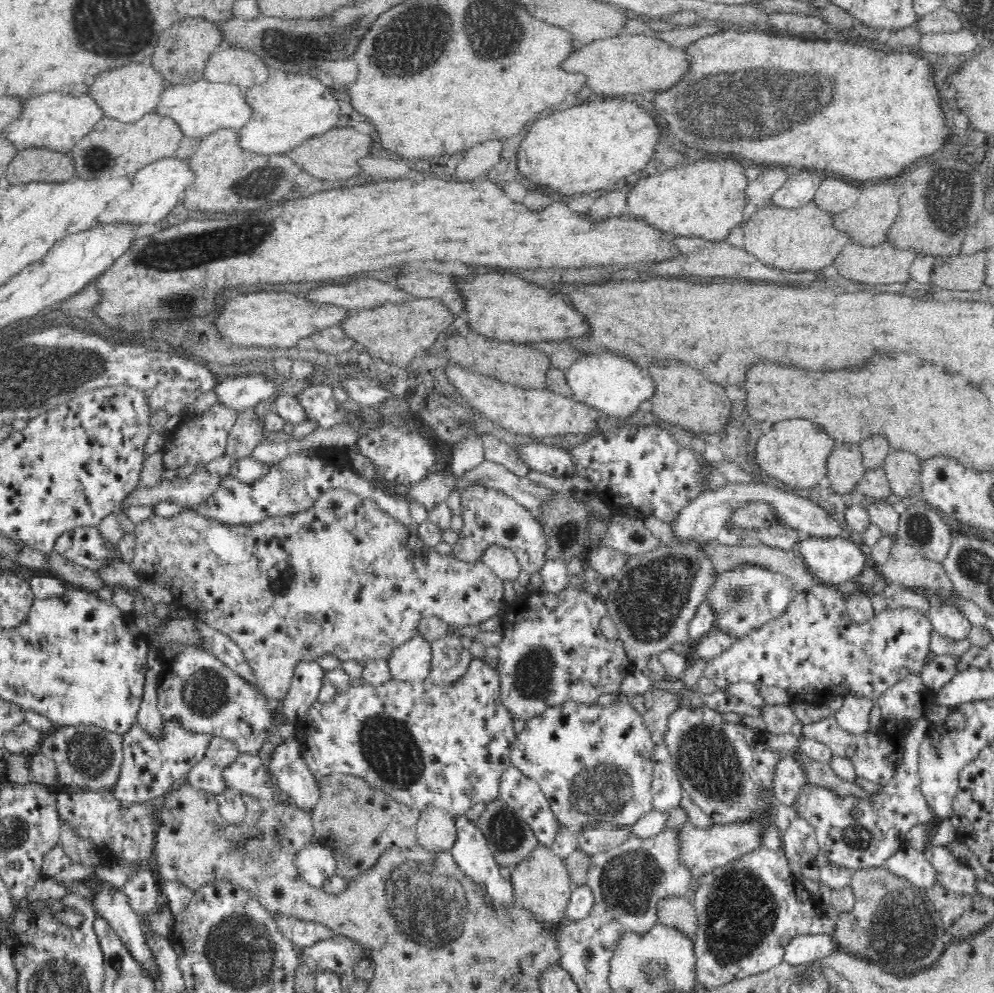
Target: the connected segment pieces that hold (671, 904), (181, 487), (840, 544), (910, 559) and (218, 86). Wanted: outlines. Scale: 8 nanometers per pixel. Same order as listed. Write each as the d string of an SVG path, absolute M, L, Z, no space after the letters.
M668 898L658 906L660 925L673 928L690 941L694 947L698 942L698 915L692 899Z
M204 469L197 470L194 474L178 481L162 482L154 489L147 488L134 494L125 504L150 505L160 499L178 499L186 509L190 509L194 503L210 496L218 486L219 476L210 474Z
M848 538L803 539L798 549L805 558L809 572L821 584L829 584L836 587L839 583L854 582L866 569L866 556L862 552L862 548Z
M893 539L887 562L879 567L886 583L899 586L934 586L953 593L952 582L942 569L942 564L923 556L914 545Z
M204 76L198 80L185 83L171 84L162 94L158 112L168 114L178 120L184 128L186 136L207 136L208 132L216 128L236 127L242 128L254 116L254 108L244 94L242 87L233 83L211 82Z

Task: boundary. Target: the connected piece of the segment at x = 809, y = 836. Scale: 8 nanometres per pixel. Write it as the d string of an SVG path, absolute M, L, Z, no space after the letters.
M796 816L780 838L781 847L789 861L792 860L800 866L814 863L819 853L819 845L816 831L806 819Z

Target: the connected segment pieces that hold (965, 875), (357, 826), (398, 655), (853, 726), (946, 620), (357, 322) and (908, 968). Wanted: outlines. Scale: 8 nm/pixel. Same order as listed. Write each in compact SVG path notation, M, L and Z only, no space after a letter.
M930 845L924 853L940 871L939 884L961 893L977 892L975 885L978 870L974 863L962 863L948 846Z
M344 771L324 773L319 778L319 789L320 800L310 814L312 830L319 836L320 845L331 850L337 862L336 873L340 876L344 875L346 880L351 881L353 876L370 868L387 846L397 844L401 847L410 847L416 843L415 824L421 811L398 801L360 775Z
M418 636L397 646L386 659L390 678L398 682L426 680L429 660L429 642Z
M854 693L846 694L843 699L842 708L834 713L838 723L856 733L866 730L873 707L872 700Z
M931 605L924 613L930 620L932 628L938 630L950 640L960 641L969 636L972 625L964 617L964 613L954 606L944 605L937 607Z
M408 298L399 303L385 302L365 309L349 309L339 320L343 335L362 344L374 358L408 364L416 348L430 348L440 332L449 332L455 315L448 312L438 299Z
M885 865L857 868L851 874L850 887L856 897L856 904L850 912L840 914L834 921L834 938L841 949L852 952L862 959L878 962L894 976L907 976L915 971L930 970L930 967L938 962L952 936L946 932L942 914L928 898L926 889L921 889L908 879L890 871Z

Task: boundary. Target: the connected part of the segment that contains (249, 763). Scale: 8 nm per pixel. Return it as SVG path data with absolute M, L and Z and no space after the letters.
M258 752L239 753L228 766L223 767L223 772L229 788L234 788L237 791L255 796L255 798L260 798L267 804L271 804L271 801L274 800L275 788L267 780L265 764Z

